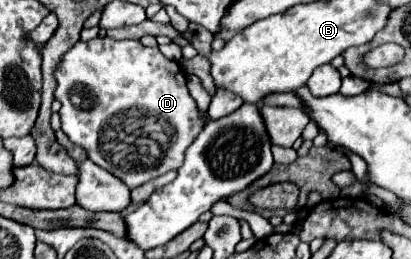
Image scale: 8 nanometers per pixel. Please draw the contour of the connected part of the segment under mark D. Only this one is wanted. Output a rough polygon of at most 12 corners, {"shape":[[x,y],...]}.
{"shape":[[110,37],[62,57],[62,131],[130,189],[208,121],[182,67]]}

